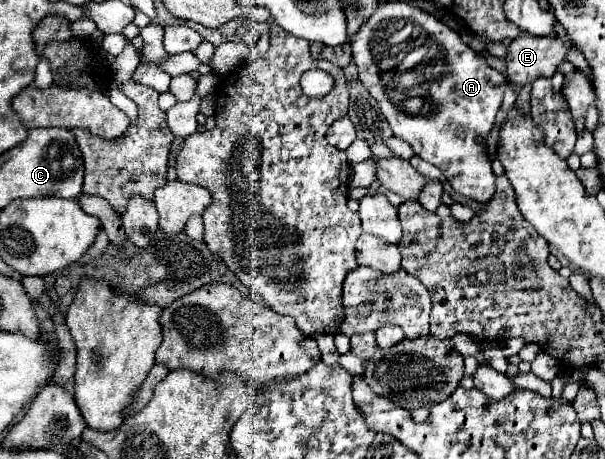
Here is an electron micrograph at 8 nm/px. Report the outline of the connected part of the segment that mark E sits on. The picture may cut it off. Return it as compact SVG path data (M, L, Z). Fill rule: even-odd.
M519 34L507 46L505 64L509 86L521 90L525 84L533 84L539 76L551 78L561 60L565 60L567 48L561 38L539 38L531 34Z

